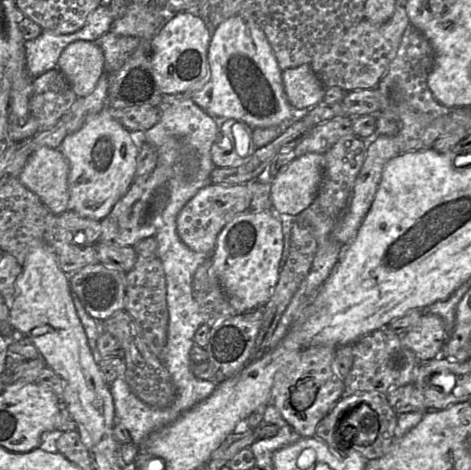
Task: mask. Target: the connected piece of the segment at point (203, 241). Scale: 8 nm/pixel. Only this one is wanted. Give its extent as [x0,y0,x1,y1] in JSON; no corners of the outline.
[177,184,251,254]

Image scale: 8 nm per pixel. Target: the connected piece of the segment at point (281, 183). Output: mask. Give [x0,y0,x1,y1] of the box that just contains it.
[272,153,325,219]

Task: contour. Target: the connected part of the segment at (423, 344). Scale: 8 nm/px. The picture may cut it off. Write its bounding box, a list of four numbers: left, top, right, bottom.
[398,314,447,361]

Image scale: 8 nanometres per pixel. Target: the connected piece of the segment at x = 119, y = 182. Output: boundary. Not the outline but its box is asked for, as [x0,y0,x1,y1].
[57,109,139,222]

